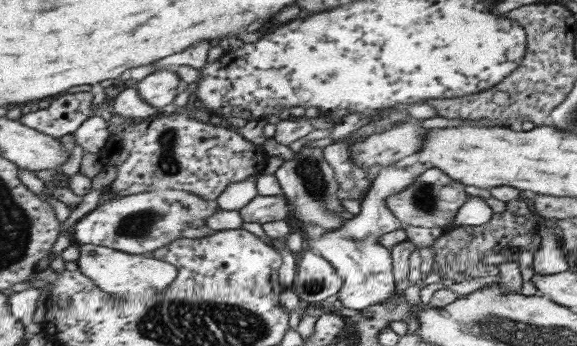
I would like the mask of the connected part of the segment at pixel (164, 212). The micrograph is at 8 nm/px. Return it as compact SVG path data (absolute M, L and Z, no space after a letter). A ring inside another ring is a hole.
M179 189L154 190L106 201L74 224L78 245L100 245L124 253L148 254L180 238L193 221L205 221L219 209L218 200L207 200Z

